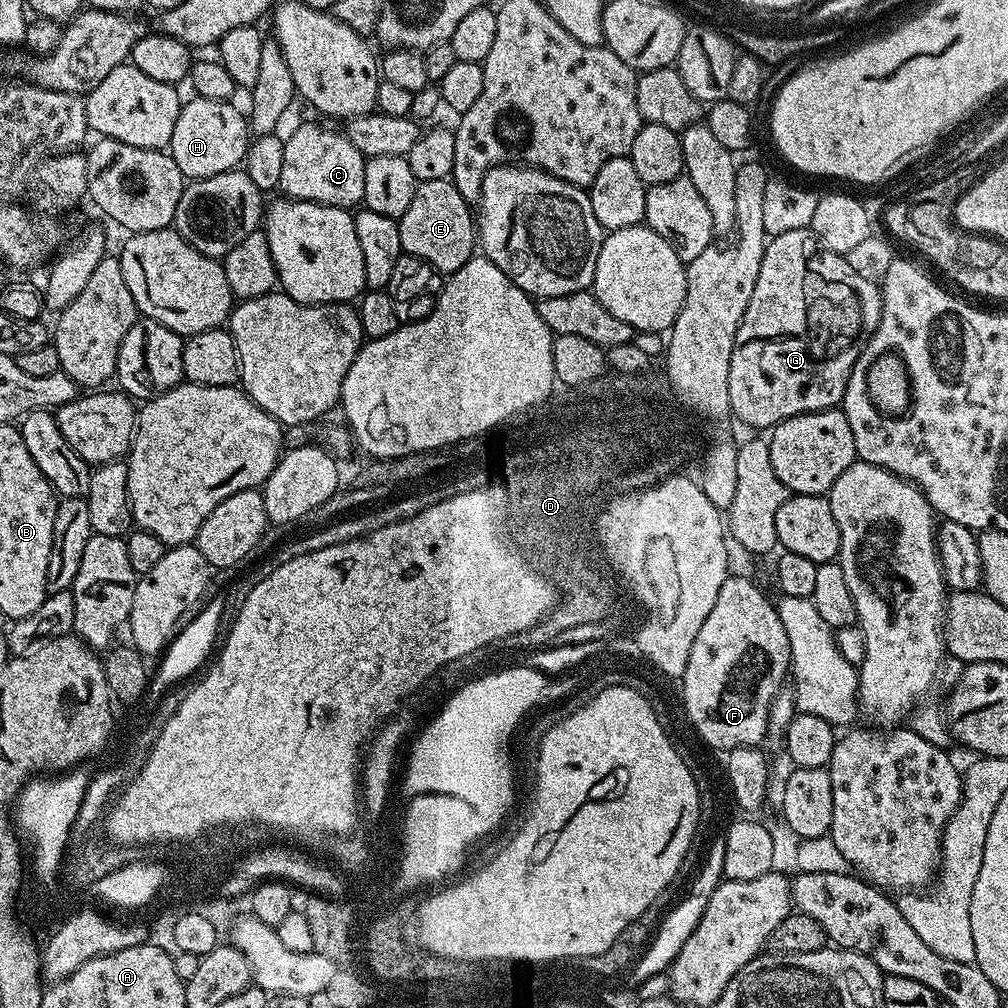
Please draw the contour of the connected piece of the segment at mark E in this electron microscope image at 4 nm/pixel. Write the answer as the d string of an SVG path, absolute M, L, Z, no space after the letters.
M422 180L417 183L414 202L406 209L398 221L400 225L400 246L407 255L417 256L425 260L431 268L441 274L451 274L460 269L474 254L478 244L474 212L469 204L464 201L462 194L458 194L455 184L447 180Z

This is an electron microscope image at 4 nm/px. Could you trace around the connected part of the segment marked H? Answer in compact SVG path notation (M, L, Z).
M193 95L192 100L185 99L180 106L178 122L174 122L174 134L170 145L170 153L178 164L179 169L189 181L210 178L214 174L222 174L239 169L244 162L244 155L248 152L250 143L250 124L235 108L235 103L227 100L211 100Z

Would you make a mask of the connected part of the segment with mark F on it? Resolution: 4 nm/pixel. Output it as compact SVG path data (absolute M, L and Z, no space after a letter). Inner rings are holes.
M730 574L726 582L722 582L714 610L710 610L706 622L702 622L694 646L690 646L690 662L682 677L684 712L697 734L712 748L731 750L763 745L768 735L772 703L785 687L784 679L789 679L791 666L790 638L786 638L786 626L782 626L782 618L778 618L776 604L768 601L767 594L754 581Z

